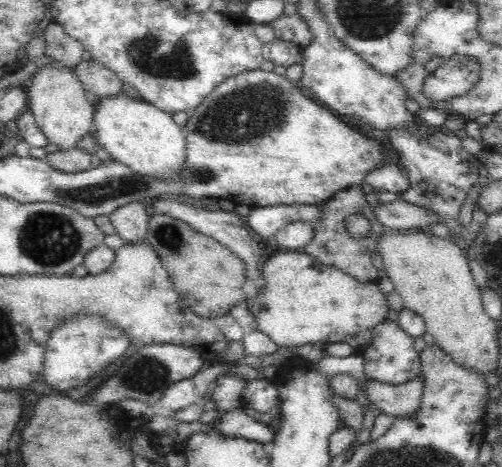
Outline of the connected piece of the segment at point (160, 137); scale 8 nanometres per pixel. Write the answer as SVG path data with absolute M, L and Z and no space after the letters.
M124 96L102 97L95 108L93 121L96 123L97 132L94 134L99 146L108 151L113 161L120 162L142 176L156 177L160 180L171 179L183 169L188 162L186 153L187 138L180 125L174 123L172 114L164 112L146 101L133 100Z

